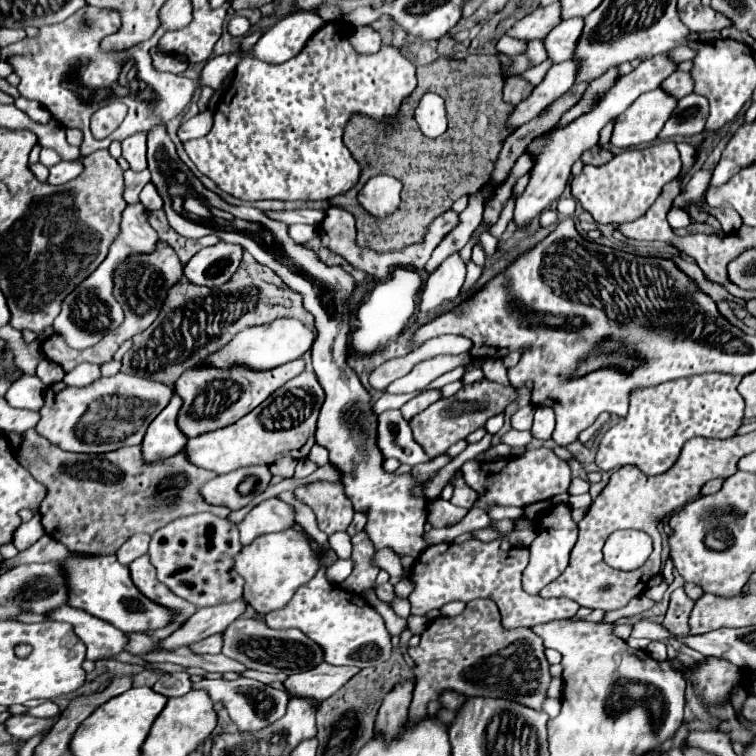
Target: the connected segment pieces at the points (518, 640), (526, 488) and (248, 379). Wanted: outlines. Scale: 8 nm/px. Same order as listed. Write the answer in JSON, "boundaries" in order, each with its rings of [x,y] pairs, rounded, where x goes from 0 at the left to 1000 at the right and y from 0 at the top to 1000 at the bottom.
{"boundaries":[[[[624,794],[603,817],[577,817],[558,839],[556,854],[540,857],[548,873],[550,910],[542,931],[540,955],[553,958],[563,950],[563,931],[577,926],[590,910],[614,921],[672,923],[717,939],[722,913],[730,899],[728,878],[720,868],[720,852],[701,831],[664,833],[659,804],[651,794]]],[[[712,593],[712,595],[696,595],[690,606],[667,606],[661,611],[630,611],[619,608],[611,616],[614,635],[622,646],[632,651],[632,669],[646,672],[651,667],[667,667],[667,669],[698,669],[714,661],[725,661],[735,653],[743,653],[754,643],[754,616],[749,608],[741,608],[730,595]]],[[[389,476],[349,492],[336,492],[328,487],[307,487],[302,492],[283,487],[251,487],[235,500],[230,511],[230,519],[241,526],[241,542],[235,545],[235,566],[246,579],[257,579],[270,571],[304,563],[328,545],[333,545],[344,532],[349,532],[349,526],[354,526],[373,508],[394,497],[399,489],[402,476]]]]}

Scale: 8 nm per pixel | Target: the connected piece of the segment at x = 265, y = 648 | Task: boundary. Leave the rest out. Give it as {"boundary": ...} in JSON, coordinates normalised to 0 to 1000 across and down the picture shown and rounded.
{"boundary":[[[315,817],[296,836],[296,868],[315,873],[333,886],[360,889],[360,892],[373,889],[381,894],[413,886],[415,881],[429,876],[426,854],[415,852],[397,833],[362,833],[347,825],[347,820],[323,820],[323,817]]]}

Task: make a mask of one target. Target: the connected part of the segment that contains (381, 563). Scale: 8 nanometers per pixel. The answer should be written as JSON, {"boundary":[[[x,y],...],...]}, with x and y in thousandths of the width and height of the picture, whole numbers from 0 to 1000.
{"boundary":[[[511,725],[511,728],[497,728],[492,735],[492,746],[500,751],[508,751],[516,762],[521,765],[537,765],[534,751],[529,749],[529,738],[526,733],[521,733],[521,728]]]}

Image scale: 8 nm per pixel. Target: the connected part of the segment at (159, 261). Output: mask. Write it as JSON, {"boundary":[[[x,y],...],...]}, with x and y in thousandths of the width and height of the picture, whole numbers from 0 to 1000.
{"boundary":[[[209,317],[209,331],[204,331],[204,336],[172,336],[172,341],[161,344],[151,357],[151,392],[156,394],[159,405],[164,407],[161,431],[156,431],[153,437],[140,442],[135,447],[135,452],[130,452],[127,458],[119,458],[114,463],[98,463],[93,458],[87,458],[87,452],[79,442],[71,442],[63,450],[58,450],[58,455],[56,455],[58,471],[63,476],[74,479],[77,484],[82,484],[85,492],[95,489],[106,479],[138,481],[138,479],[148,476],[148,468],[156,463],[156,458],[161,452],[185,442],[188,437],[193,437],[206,423],[225,378],[230,378],[238,370],[241,370],[241,349],[238,349],[238,341],[233,339],[230,328],[225,328],[222,320]]]}

